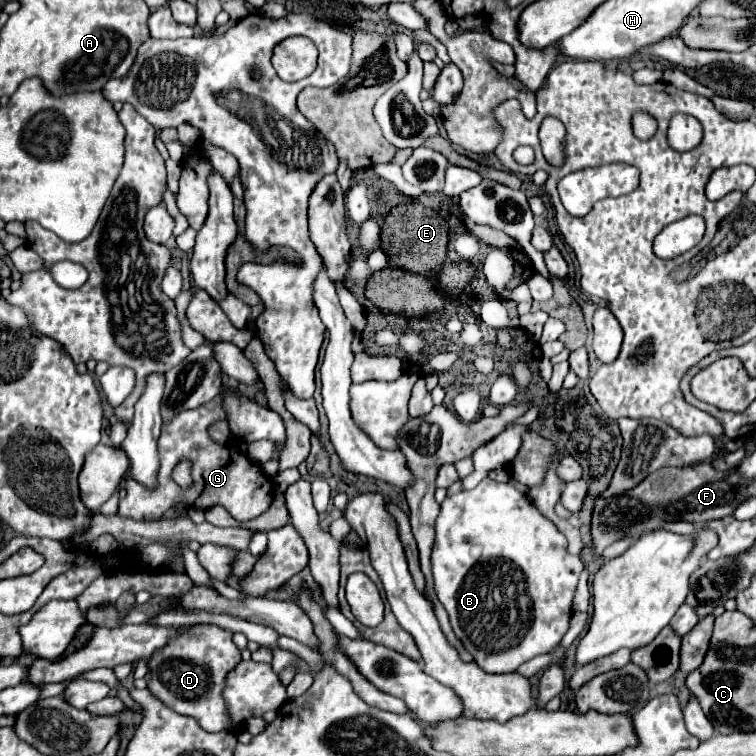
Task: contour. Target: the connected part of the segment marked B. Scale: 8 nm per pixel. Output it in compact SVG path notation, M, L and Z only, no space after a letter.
M486 477L478 487L448 495L440 503L432 551L434 589L450 615L456 637L486 673L516 671L522 663L542 653L554 653L554 659L562 657L564 649L558 643L568 629L572 597L582 569L580 557L568 553L566 537L556 525L542 517L528 497L508 483L496 483Z

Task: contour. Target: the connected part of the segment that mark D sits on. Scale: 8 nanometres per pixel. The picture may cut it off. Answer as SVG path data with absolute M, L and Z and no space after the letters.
M202 625L194 631L198 635L180 635L152 655L146 675L148 689L172 711L194 717L204 731L238 733L238 727L232 725L232 719L228 719L228 707L224 705L222 693L224 679L240 663L240 649L232 641L232 631L216 625Z

